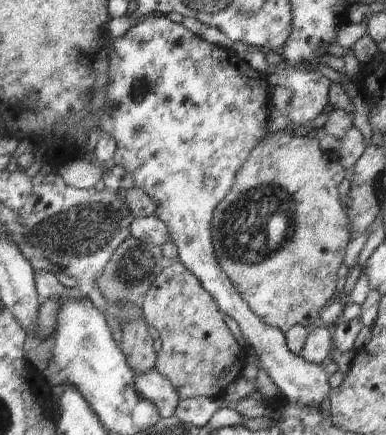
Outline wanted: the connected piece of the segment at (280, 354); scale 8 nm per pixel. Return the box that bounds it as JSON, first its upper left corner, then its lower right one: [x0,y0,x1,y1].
[99,16,329,408]

